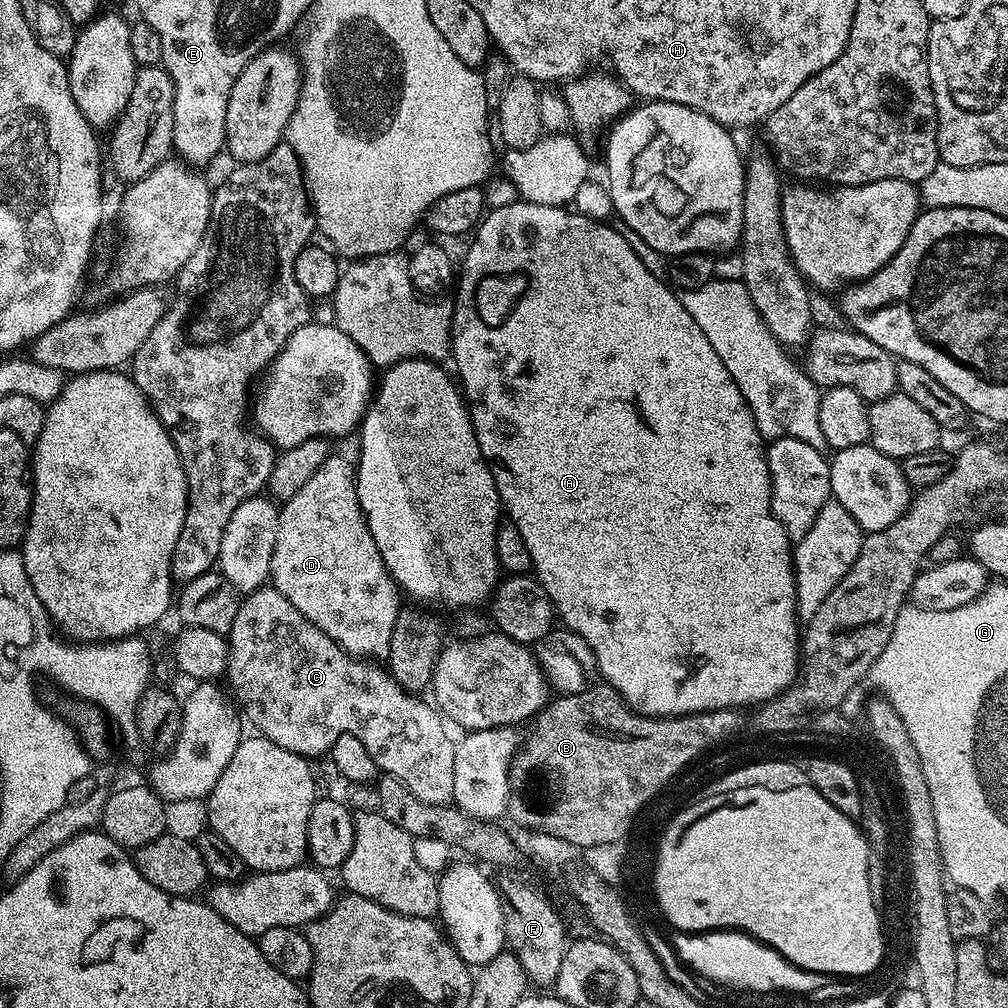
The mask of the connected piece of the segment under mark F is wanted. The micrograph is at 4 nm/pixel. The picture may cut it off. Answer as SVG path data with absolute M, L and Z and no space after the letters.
M508 880L500 888L500 900L504 903L504 938L511 953L516 956L527 976L527 983L540 990L553 987L558 978L559 966L570 936L564 933L560 916L530 888Z

